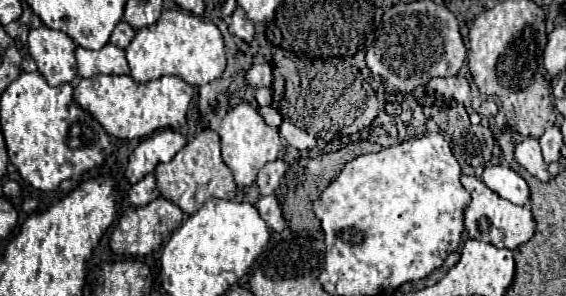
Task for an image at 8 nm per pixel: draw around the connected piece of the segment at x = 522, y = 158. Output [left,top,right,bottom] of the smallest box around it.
[515,137,549,181]

